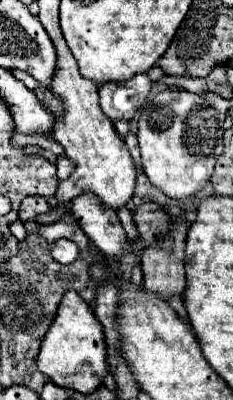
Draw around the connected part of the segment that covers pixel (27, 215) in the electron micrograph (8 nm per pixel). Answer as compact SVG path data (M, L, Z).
M31 196L27 200L23 200L21 204L21 210L19 210L19 218L23 220L33 220L35 216L47 212L49 206L47 206L47 200L45 198L37 198L37 196Z

